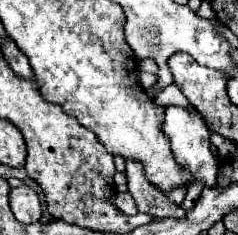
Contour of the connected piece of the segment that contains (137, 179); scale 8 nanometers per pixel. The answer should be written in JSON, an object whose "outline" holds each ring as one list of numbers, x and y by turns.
{"outline":[[126,161,126,177,128,177,128,191,134,197,140,213,148,213,154,219,168,219,168,217,184,219,186,211,170,203,160,189,152,187,152,183,146,181,146,175,140,163]]}

